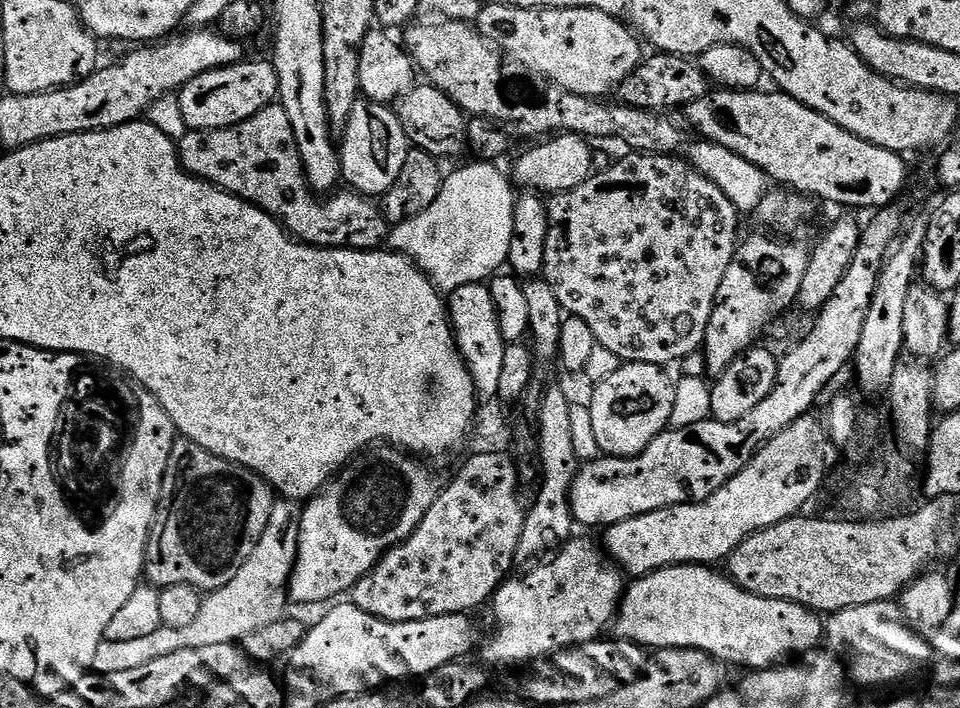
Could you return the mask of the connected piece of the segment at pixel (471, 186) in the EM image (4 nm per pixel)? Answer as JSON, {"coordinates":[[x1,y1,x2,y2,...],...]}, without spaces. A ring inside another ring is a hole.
{"coordinates":[[479,162,480,164,468,164,465,168,460,168,457,172,448,172,444,178,444,185,438,194,438,198,434,198,434,202,430,202,430,206,426,210,422,210,422,214,418,214,414,218,404,220,401,224,395,225,390,232,390,248,391,251,400,253,401,256,407,256,420,269,428,275,428,279,441,293,451,294,454,290,458,290,460,286,470,286,471,284,482,284,491,281,493,277,501,271,503,264,509,263,508,255,512,249,512,239,514,238,514,210,516,209,517,193,512,192,514,184,511,179,508,180,495,167,492,162]]}

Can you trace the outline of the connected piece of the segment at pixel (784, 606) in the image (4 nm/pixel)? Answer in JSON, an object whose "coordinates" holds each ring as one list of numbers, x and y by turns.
{"coordinates":[[675,564,633,579,627,585,614,620,615,635,633,640,645,650,693,648,715,657,721,665,733,664,743,670,775,668,783,665,787,656,799,657,821,647,825,639,825,621,811,608,804,608,793,600,762,598,736,584,723,571,716,571,720,570,707,564]]}

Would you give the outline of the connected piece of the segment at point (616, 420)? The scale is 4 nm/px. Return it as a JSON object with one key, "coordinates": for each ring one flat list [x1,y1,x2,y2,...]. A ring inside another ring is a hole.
{"coordinates":[[625,363,614,374,599,381,596,393,588,404,590,422,594,422,594,438,598,438,598,446,605,456,633,457,642,455,661,432,672,423,674,402,676,401,676,385,673,377,668,377,659,364,630,364]]}

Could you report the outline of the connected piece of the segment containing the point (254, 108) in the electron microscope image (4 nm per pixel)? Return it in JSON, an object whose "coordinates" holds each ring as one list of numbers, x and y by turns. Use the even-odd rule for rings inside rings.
{"coordinates":[[267,59,260,60,257,64,248,63,241,62,203,72,179,89,182,118,189,130,218,130,246,122,246,118,254,118,254,114,258,114,279,97,275,66]]}

